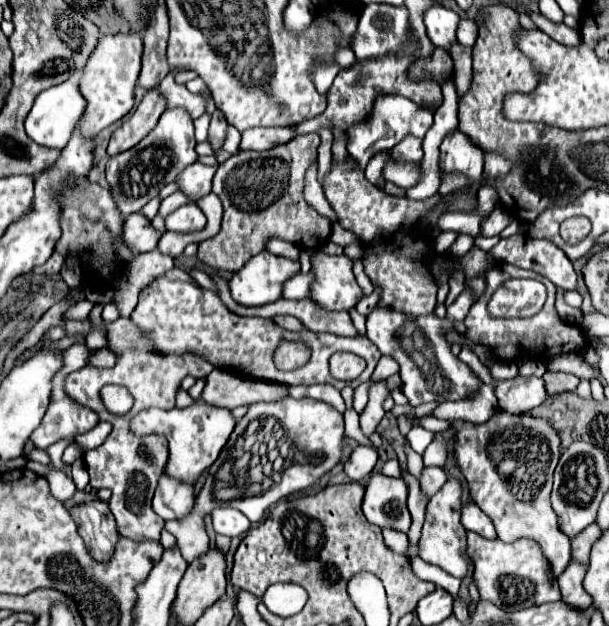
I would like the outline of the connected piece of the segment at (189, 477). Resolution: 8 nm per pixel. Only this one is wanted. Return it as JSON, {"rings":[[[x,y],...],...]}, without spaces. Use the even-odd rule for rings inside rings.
{"rings":[[[198,400],[184,410],[148,408],[148,410],[142,410],[140,414],[136,414],[130,422],[130,430],[136,435],[160,434],[168,438],[170,458],[166,464],[166,474],[170,474],[178,480],[190,482],[190,484],[194,484],[198,480],[198,476],[208,466],[214,464],[220,450],[228,442],[234,426],[236,426],[236,418],[232,416],[232,412],[228,408],[212,406],[212,404],[206,404],[204,400]]]}

